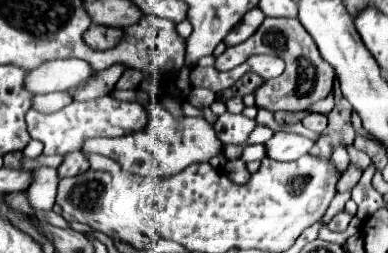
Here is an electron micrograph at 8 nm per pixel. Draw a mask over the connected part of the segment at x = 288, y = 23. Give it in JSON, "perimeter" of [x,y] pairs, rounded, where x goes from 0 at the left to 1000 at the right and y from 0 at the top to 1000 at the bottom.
{"perimeter":[[[680,71],[670,111],[624,174],[582,190],[572,221],[557,229],[562,277],[598,277],[613,253],[634,245],[649,213],[711,213],[732,229],[737,277],[727,300],[680,324],[670,348],[655,356],[655,419],[680,427],[696,443],[716,435],[789,435],[799,411],[840,387],[856,364],[856,324],[866,308],[861,269],[825,221],[804,142],[768,95],[763,71]]]}

